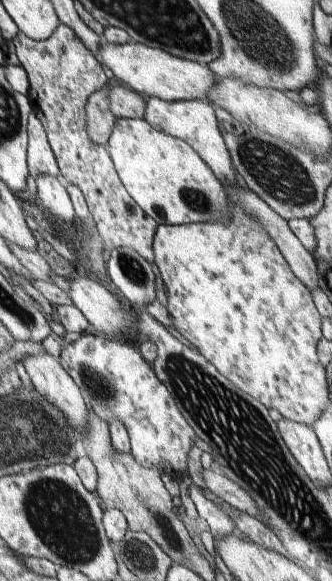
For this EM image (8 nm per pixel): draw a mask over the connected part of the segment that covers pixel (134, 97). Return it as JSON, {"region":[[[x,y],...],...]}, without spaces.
{"region":[[[111,82],[110,107],[117,118],[146,117],[146,97],[121,83]]]}

